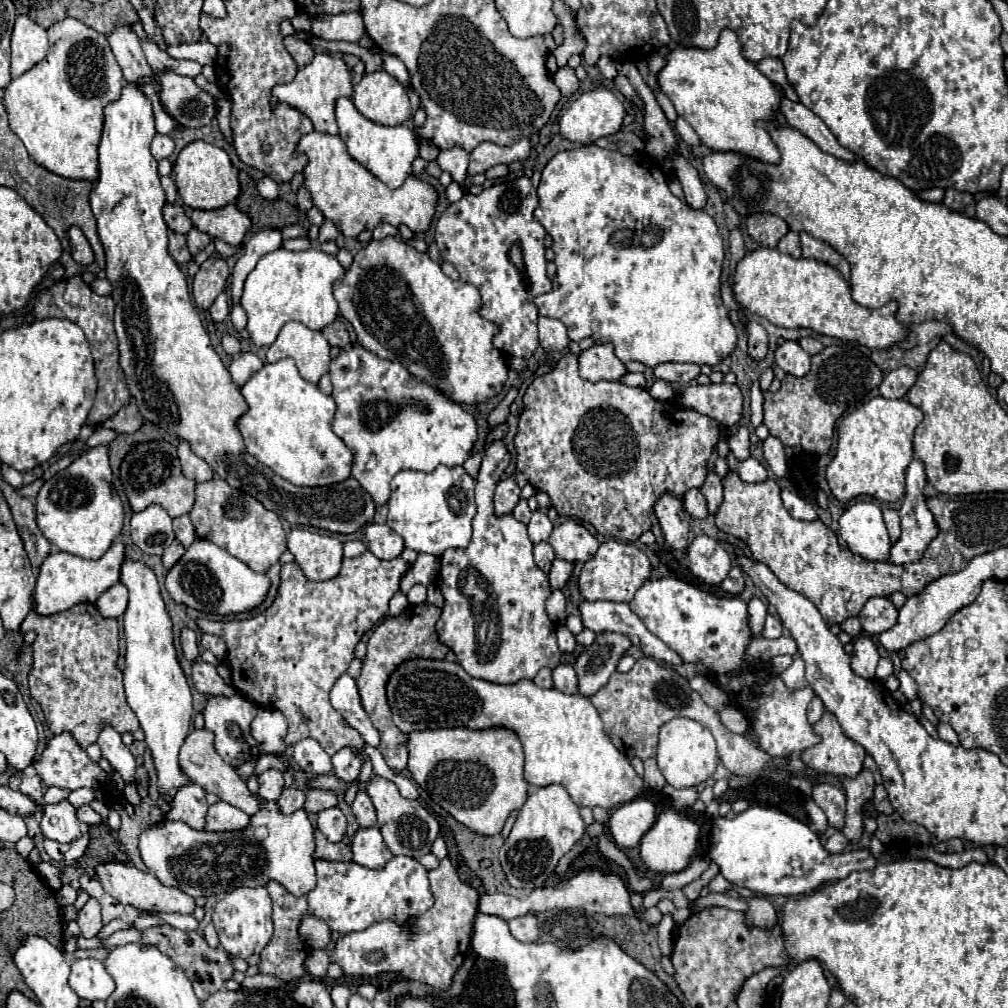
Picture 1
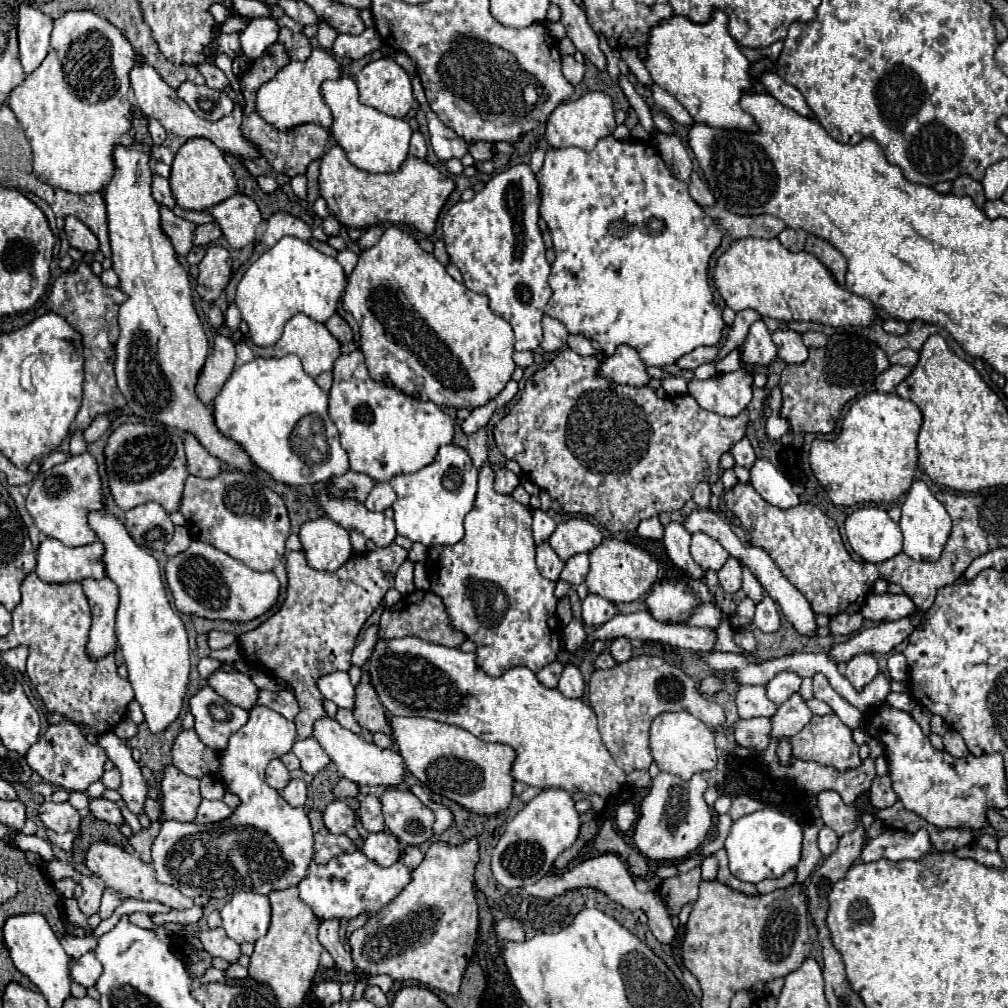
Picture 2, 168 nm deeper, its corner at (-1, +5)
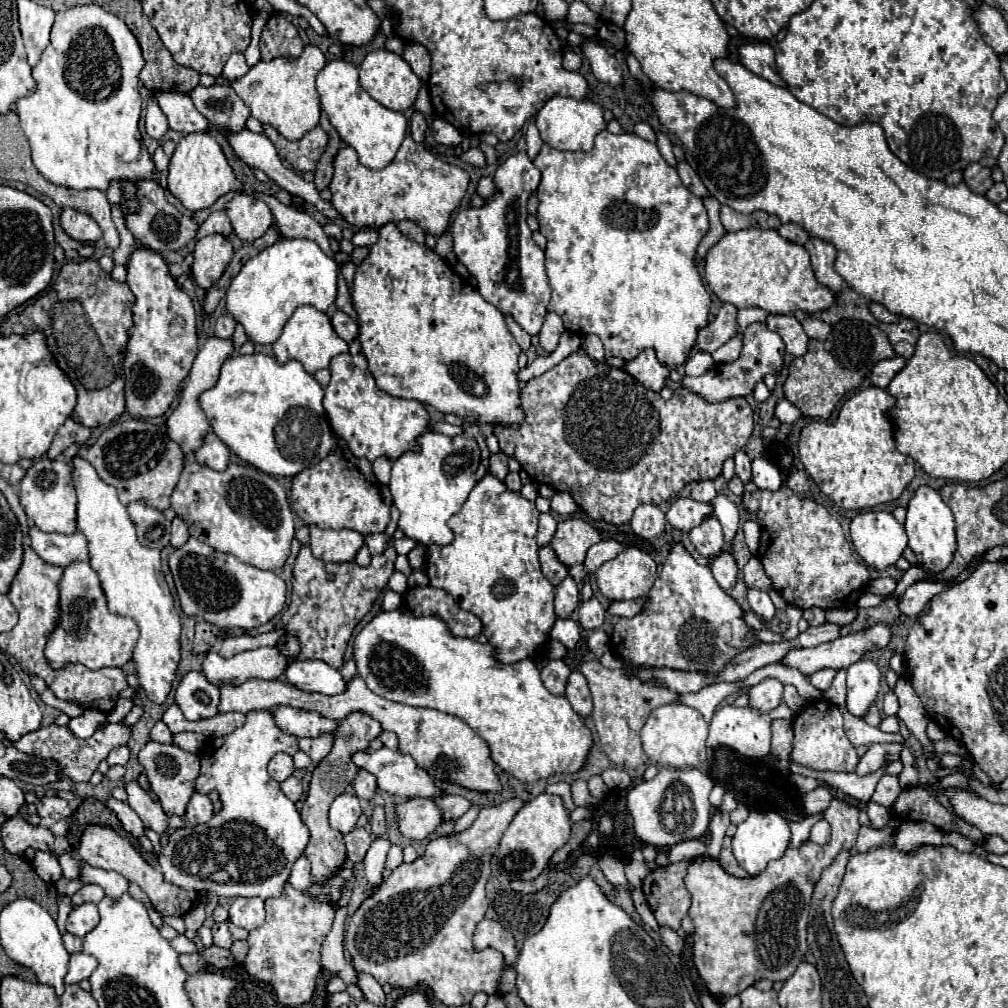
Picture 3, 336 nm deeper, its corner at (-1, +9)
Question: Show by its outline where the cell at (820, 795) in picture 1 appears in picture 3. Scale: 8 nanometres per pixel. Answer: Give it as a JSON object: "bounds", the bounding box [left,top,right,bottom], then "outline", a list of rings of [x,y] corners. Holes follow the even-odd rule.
{"bounds":[686,799,860,997],"outline":[[[832,799],[830,807],[823,812],[823,818],[830,822],[832,827],[832,841],[828,845],[818,845],[808,840],[796,851],[790,844],[788,853],[780,861],[772,861],[764,873],[756,877],[738,879],[724,869],[720,869],[718,861],[714,859],[694,859],[688,867],[686,875],[686,887],[692,893],[692,905],[688,911],[688,917],[694,925],[692,935],[692,953],[694,953],[694,965],[706,985],[706,989],[714,997],[732,997],[742,993],[746,987],[754,985],[758,979],[770,979],[770,981],[786,981],[802,961],[804,953],[808,951],[806,943],[806,925],[808,925],[808,909],[810,909],[810,897],[812,889],[822,873],[824,867],[828,867],[834,857],[842,849],[852,849],[856,843],[856,835],[860,829],[858,823],[858,809],[852,805],[846,805],[842,799]]]}

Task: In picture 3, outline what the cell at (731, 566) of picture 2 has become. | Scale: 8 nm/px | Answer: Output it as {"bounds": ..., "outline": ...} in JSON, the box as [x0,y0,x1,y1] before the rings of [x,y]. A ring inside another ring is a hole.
{"bounds":[710,551,738,589],"outline":[[[722,551],[716,559],[710,561],[710,569],[714,573],[714,579],[722,589],[732,589],[736,585],[738,577],[738,565],[730,551]]]}

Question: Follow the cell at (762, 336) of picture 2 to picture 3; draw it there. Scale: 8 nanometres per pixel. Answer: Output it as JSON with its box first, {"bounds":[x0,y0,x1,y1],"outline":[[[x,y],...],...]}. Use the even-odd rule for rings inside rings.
{"bounds":[682,323,784,403],"outline":[[[752,323],[746,327],[744,331],[744,347],[742,347],[742,355],[734,361],[734,363],[726,363],[720,365],[716,369],[716,365],[700,375],[700,377],[684,377],[682,385],[688,387],[692,393],[700,395],[704,401],[708,403],[720,403],[720,401],[728,401],[732,397],[746,397],[748,393],[752,393],[756,381],[764,379],[766,373],[776,373],[782,369],[782,361],[784,361],[784,341],[778,333],[772,333],[766,323]]]}

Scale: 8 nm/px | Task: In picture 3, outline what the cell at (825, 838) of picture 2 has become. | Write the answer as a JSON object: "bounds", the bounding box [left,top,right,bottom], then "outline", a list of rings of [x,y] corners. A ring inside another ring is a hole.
{"bounds":[810,819,830,845],"outline":[[[820,819],[814,827],[812,827],[812,833],[810,833],[810,841],[818,843],[818,845],[826,845],[830,841],[830,825],[828,821]]]}

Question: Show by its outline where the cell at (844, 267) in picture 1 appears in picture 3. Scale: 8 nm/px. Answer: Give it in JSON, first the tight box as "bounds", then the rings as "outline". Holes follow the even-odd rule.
{"bounds":[804,237,844,291],"outline":[[[812,237],[808,239],[808,243],[804,245],[812,257],[812,267],[816,273],[816,279],[826,285],[832,291],[840,291],[840,287],[844,285],[844,279],[834,271],[834,261],[836,261],[836,247],[824,239]]]}

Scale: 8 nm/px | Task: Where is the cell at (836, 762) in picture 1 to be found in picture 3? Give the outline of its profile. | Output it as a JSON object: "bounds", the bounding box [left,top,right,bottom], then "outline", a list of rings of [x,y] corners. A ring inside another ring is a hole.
{"bounds":[792,701,858,771],"outline":[[[828,701],[806,705],[794,719],[794,749],[792,761],[816,771],[854,771],[858,755],[854,745],[848,741],[842,727],[842,713]]]}

